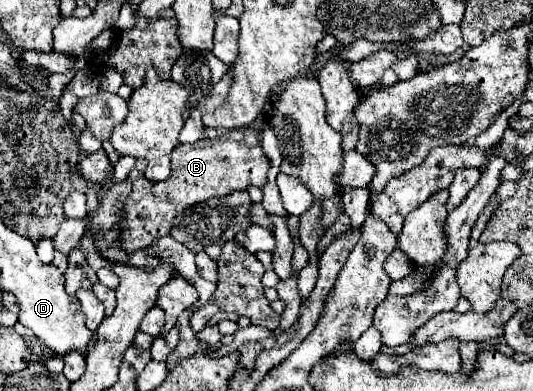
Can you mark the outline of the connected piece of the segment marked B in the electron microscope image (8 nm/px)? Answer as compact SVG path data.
M239 128L223 132L215 140L180 144L171 154L171 178L165 182L149 182L141 172L132 170L128 176L132 184L131 194L123 204L123 250L133 252L139 248L147 248L157 238L167 236L177 214L193 204L209 198L223 198L251 186L263 188L267 184L271 162L261 148L259 134L261 132L253 128Z

